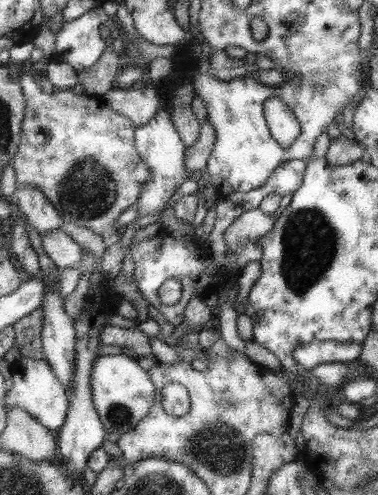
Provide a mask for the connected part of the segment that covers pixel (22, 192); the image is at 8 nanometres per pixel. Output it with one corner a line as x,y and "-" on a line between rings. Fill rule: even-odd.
25,186
18,188
16,194
18,194
18,210
27,218
29,225
36,228
41,237
51,230
60,229
64,224
65,220
40,189

